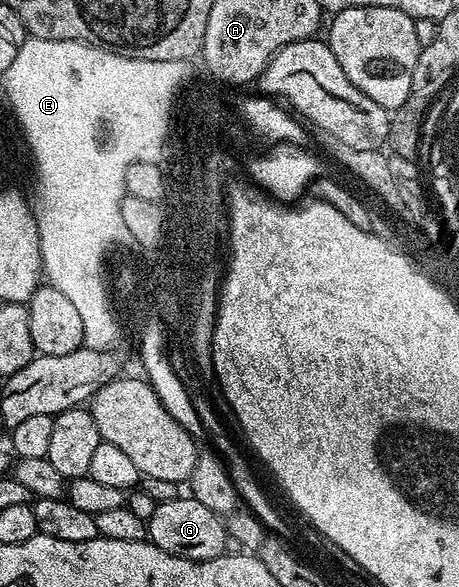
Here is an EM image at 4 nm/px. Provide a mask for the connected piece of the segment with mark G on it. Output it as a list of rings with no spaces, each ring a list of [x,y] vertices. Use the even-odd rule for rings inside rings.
[[[180,494],[172,501],[157,503],[154,514],[147,521],[147,539],[158,550],[187,560],[213,560],[225,555],[230,537],[225,521],[207,506],[195,500],[191,494]]]

